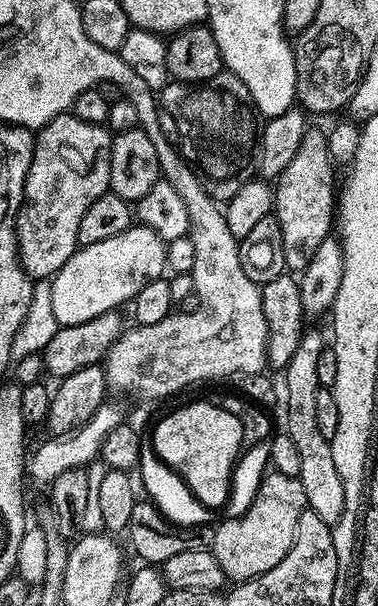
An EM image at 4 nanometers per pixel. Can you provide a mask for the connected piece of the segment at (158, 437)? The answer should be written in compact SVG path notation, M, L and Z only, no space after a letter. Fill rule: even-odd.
M213 400L194 401L174 409L152 429L154 446L160 459L184 479L184 483L211 507L225 506L230 500L230 480L244 446L236 415L224 411Z

